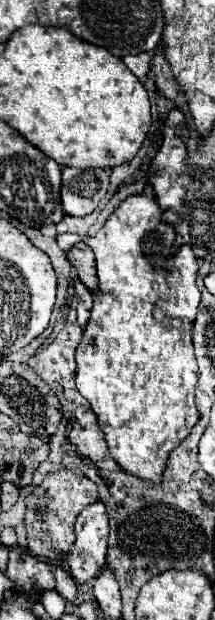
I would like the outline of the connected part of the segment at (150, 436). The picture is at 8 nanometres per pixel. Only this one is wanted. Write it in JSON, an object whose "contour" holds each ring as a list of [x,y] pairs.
{"contour":[[[145,189],[143,193],[131,195],[127,197],[115,211],[113,215],[105,221],[103,229],[97,231],[95,237],[81,237],[83,243],[89,243],[89,247],[95,253],[97,259],[97,289],[93,291],[93,309],[91,309],[91,317],[87,321],[87,327],[83,331],[83,339],[75,351],[75,359],[77,359],[77,389],[79,393],[91,403],[91,409],[97,415],[97,421],[105,433],[109,451],[113,455],[113,459],[131,475],[143,477],[143,479],[151,479],[153,483],[161,481],[161,473],[163,467],[167,463],[169,453],[177,447],[177,443],[181,443],[181,439],[185,439],[189,435],[189,431],[193,429],[193,425],[199,419],[199,413],[195,409],[195,383],[197,383],[197,365],[195,365],[195,353],[193,353],[193,343],[191,343],[191,329],[193,329],[193,321],[195,321],[195,313],[199,307],[199,289],[195,285],[197,277],[199,277],[199,267],[197,267],[197,257],[193,253],[193,249],[189,245],[181,245],[177,247],[177,251],[173,253],[175,247],[175,227],[163,221],[163,209],[159,207],[155,193],[151,189]]]}

